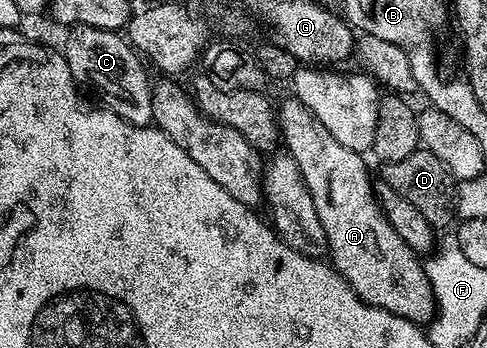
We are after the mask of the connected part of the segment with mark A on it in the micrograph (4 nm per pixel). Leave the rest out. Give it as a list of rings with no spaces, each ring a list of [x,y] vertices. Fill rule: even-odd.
[[[296,97],[288,98],[281,104],[278,102],[275,107],[279,139],[283,147],[285,143],[284,150],[293,158],[295,165],[299,165],[299,173],[311,193],[315,213],[319,213],[319,225],[325,234],[325,246],[331,266],[347,280],[353,292],[364,303],[387,309],[389,313],[395,313],[418,325],[428,324],[435,314],[435,304],[425,264],[399,234],[395,233],[391,221],[387,221],[381,206],[377,204],[377,195],[373,192],[375,179],[374,176],[369,176],[369,167],[365,164],[366,156],[362,152],[347,149],[347,145],[342,145],[340,141],[335,141],[323,121],[319,121],[319,117],[315,117],[315,113],[307,109],[307,105],[303,105]]]

